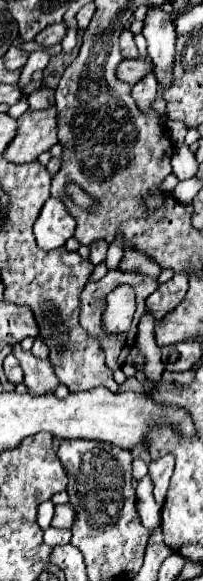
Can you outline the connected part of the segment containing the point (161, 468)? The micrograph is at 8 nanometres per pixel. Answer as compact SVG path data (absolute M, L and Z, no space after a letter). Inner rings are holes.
M165 455L165 457L149 463L149 477L151 477L153 487L155 487L153 495L155 495L155 501L159 505L165 501L165 493L169 487L173 465L175 465L175 457L171 457L171 455Z

